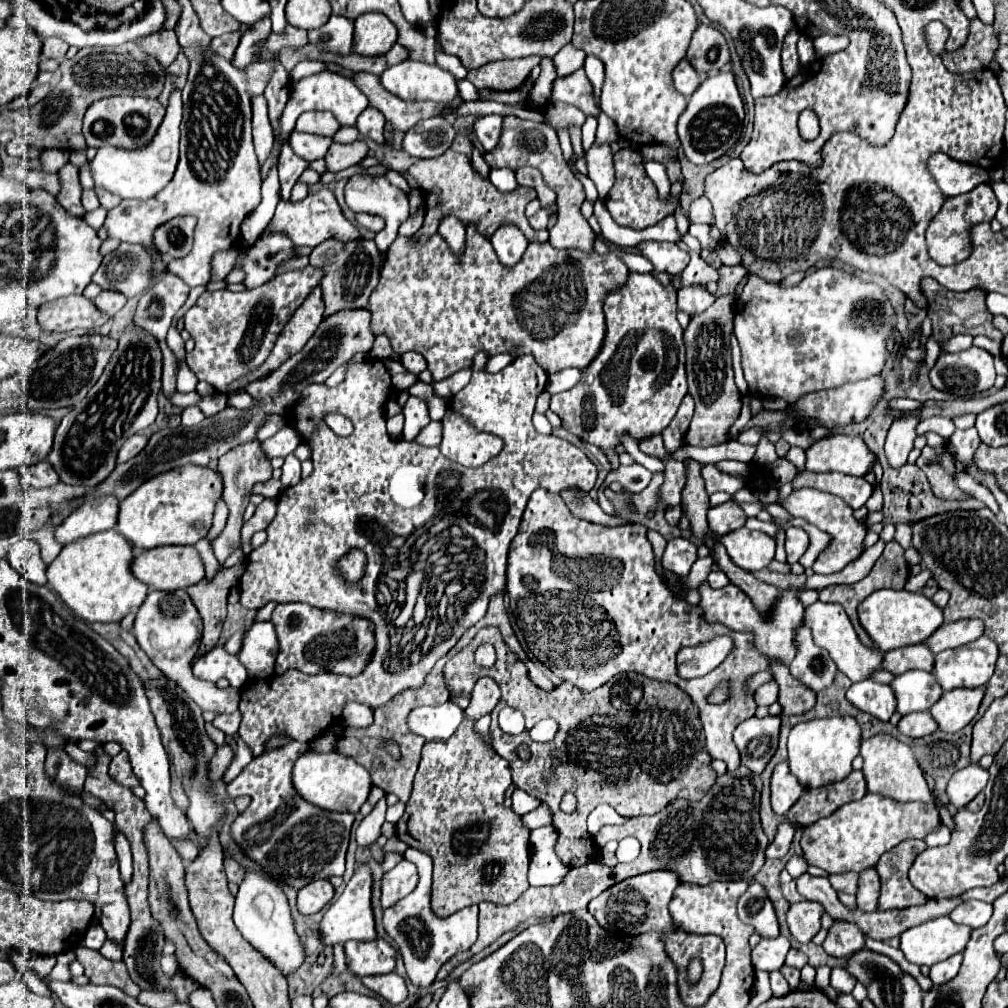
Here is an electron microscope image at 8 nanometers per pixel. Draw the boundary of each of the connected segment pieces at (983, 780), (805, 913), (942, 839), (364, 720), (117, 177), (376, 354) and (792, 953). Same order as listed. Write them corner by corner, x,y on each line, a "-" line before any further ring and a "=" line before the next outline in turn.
971,764
967,768
961,768
957,770
949,784
947,784
947,796
949,796
949,802
957,808
963,808
967,806
987,784
989,780
989,772
983,770
981,766
977,764
=
803,900
803,902
789,904
787,926
791,936
801,944
809,942
821,928
821,912
823,906
819,906
819,902
=
941,822
941,826
937,830
933,830
933,832
929,832
927,838
923,838
923,840
927,842
927,846
943,846
943,844
949,842
949,836
951,836
949,828
=
349,702
349,704
345,704
345,710
343,710
343,722
347,726
355,726
355,728
369,728
373,724
373,710
365,704
=
175,88
169,96
167,114
163,118
163,124
159,126
155,138
151,140
151,146
145,146
143,150
119,150
119,148
99,148
95,158
89,162
93,180
97,186
121,196
121,198
139,198
147,200
155,196
159,190
163,190
169,180
175,174
177,160
179,160
179,124
181,124
181,90
=
377,336
377,340
375,340
369,356
383,360
383,358
391,358
391,354
393,354
393,350
391,350
391,344
389,344
387,336
=
791,948
791,950
789,950
789,954
787,954
787,960
785,960
785,964
801,970
801,968
807,964
807,956
805,956
801,950
797,950
797,948

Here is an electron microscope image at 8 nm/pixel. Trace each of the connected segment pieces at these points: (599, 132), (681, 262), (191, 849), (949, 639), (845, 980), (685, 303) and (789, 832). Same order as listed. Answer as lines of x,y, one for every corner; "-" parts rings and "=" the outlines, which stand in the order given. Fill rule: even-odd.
599,112
598,126
596,130
596,144
603,144
605,142
611,143
616,142
619,139
619,132
617,130
616,124
606,115
601,114
604,112
=
641,242
635,246
641,256
649,258
653,264
653,270
657,272
669,272
669,274
681,274
689,264
689,254
679,250
673,242
=
172,840
172,846
181,854
184,860
192,862
199,855
197,846
189,841
=
959,620
951,624
941,624
939,630
935,630
927,640
925,646
933,652
939,654
947,648
957,648
961,644
973,642
983,634
983,624
977,620
=
833,968
833,972
831,972
831,986
833,988
837,988
837,990
841,990
845,994
851,994
855,984
857,984
857,980
851,978
849,974
845,974
843,968
=
689,286
677,292
677,300
679,300
679,310
687,312
689,316
697,316
715,302
715,296
709,294
703,286
=
783,822
777,828
777,834
773,838
773,842
767,846
765,856
767,858
783,858
789,852
789,846
793,842
793,836
797,834
797,830
801,830
803,826
795,824
795,822

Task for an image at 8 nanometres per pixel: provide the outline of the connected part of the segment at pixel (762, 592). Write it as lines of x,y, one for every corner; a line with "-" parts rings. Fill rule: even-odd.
719,540
713,542
709,556
727,574
727,578
735,586
739,586
745,594
749,594
749,598
755,602
755,606
759,606
759,610
767,610
767,606
771,606
771,602
775,602
775,598
779,598
779,590
775,586
757,580
753,574
747,574
745,570
739,570
739,566
735,566
727,558
727,552
723,550
723,544

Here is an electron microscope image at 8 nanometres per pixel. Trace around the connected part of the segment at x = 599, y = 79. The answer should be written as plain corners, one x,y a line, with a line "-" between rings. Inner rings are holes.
587,56
583,68
585,68
585,72
587,72
589,82
593,84
595,102
597,102
597,106
600,107
601,88
603,88
603,78
605,78
605,66
603,66
603,62
601,62
599,58
595,58
595,56

